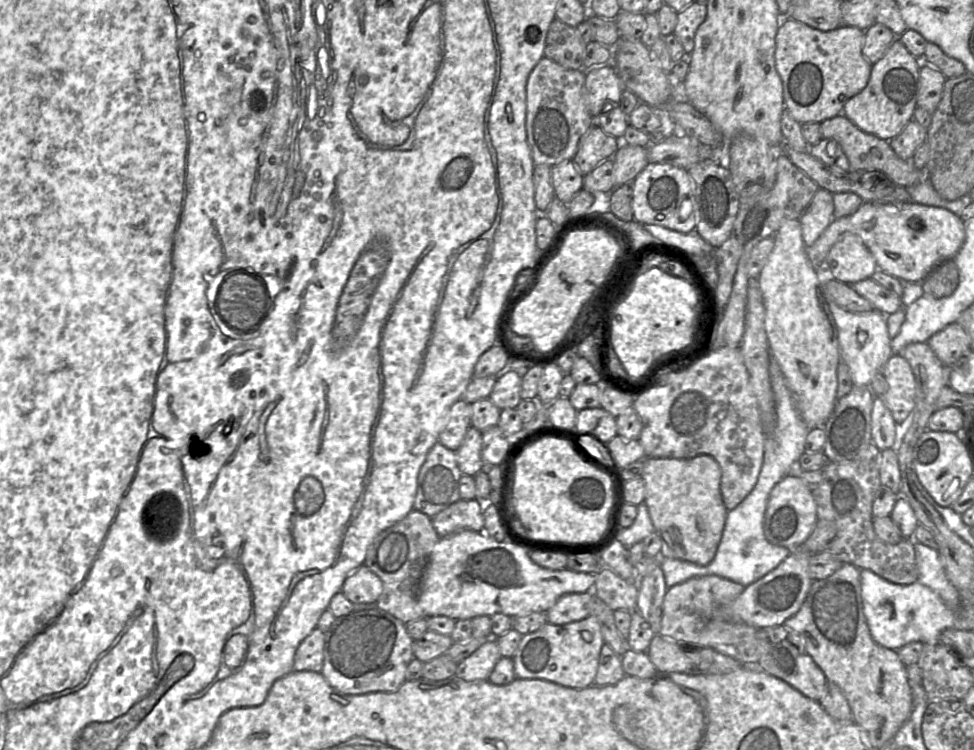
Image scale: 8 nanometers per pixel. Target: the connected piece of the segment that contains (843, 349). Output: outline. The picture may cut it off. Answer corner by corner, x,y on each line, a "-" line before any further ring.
826,294
826,302
837,326
840,360
848,365
854,386
870,386
875,374
893,354
887,315
876,309
861,313
847,311
840,307
829,294

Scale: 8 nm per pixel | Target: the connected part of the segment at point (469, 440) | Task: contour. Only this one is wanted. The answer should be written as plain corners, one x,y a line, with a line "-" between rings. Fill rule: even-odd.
471,426
456,451
458,467
462,475
475,476
485,469
482,458
483,432

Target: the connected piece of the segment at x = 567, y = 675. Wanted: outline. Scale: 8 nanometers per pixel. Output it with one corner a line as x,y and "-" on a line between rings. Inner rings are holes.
594,615
565,624
545,623
534,632
524,634
513,656
514,672
520,679
542,679
566,687
583,689
594,684
604,639
599,620

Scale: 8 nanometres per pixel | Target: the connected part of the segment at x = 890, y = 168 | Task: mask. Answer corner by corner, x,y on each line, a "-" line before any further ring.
840,114
820,124
821,136
837,141
846,155
850,171
881,171
895,184
910,187
926,178
925,170
918,170
910,160
899,158
888,141
860,130
845,115

